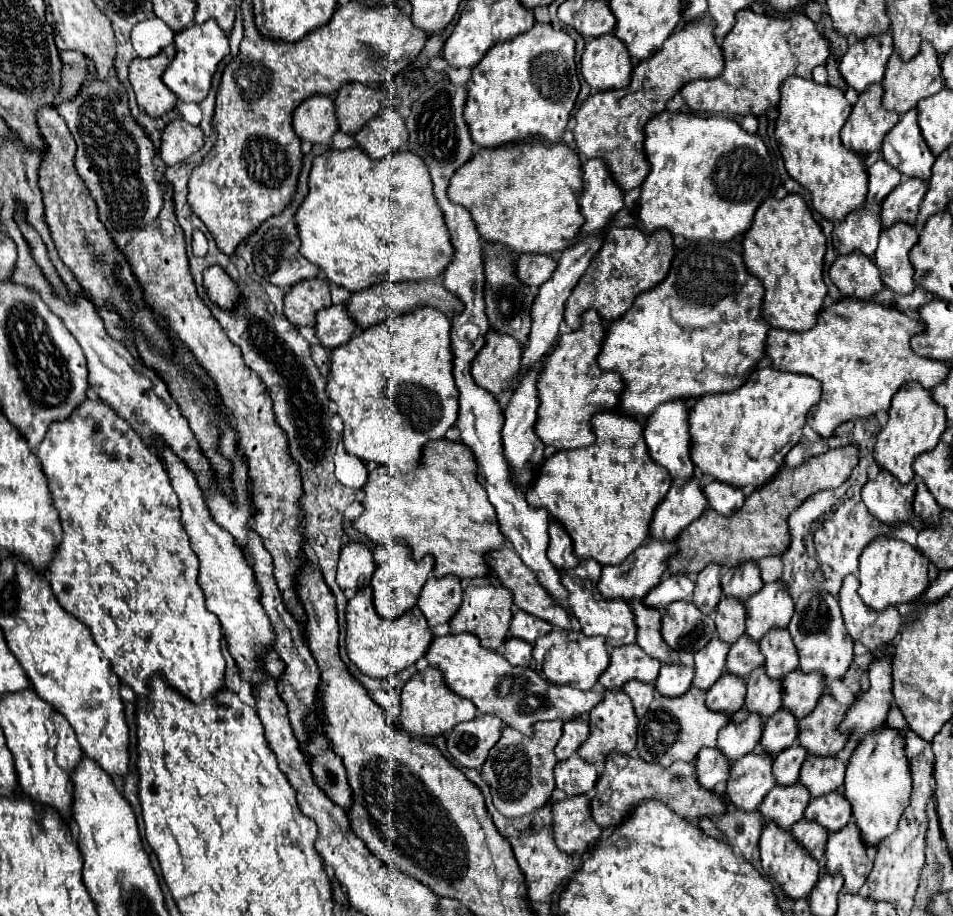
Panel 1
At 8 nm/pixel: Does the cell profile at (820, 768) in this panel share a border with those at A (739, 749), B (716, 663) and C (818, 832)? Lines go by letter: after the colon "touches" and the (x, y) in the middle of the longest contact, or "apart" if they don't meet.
A: apart
B: apart
C: apart

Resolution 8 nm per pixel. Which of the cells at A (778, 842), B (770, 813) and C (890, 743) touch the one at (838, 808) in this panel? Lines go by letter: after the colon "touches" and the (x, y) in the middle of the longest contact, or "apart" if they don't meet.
A: apart
B: touches (806, 807)
C: touches (850, 805)

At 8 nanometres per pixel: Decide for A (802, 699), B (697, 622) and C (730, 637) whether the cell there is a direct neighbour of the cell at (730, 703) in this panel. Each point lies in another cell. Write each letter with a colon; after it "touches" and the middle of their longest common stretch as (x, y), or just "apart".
A: apart
B: apart
C: apart

